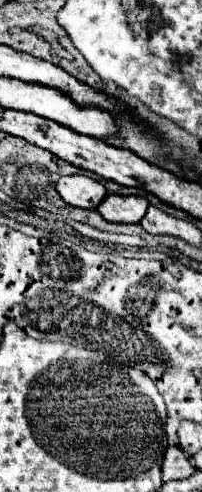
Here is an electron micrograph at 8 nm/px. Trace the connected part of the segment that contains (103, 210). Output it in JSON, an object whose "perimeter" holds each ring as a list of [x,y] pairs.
{"perimeter":[[[108,194],[104,202],[98,206],[98,212],[108,222],[126,222],[126,224],[138,224],[142,216],[146,214],[148,200],[142,196],[118,196]]]}

